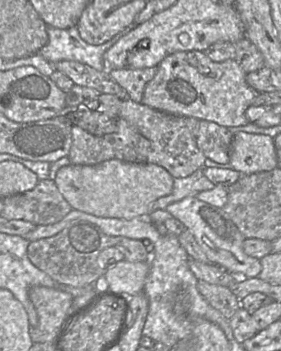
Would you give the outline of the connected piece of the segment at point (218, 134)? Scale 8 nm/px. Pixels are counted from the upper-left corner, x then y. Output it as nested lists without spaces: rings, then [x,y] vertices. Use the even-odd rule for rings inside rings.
[[[200,120],[196,143],[206,158],[219,164],[229,163],[233,135],[225,126]]]

